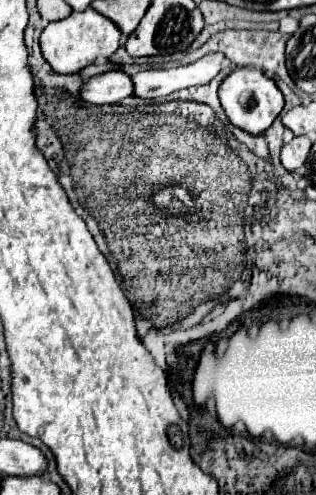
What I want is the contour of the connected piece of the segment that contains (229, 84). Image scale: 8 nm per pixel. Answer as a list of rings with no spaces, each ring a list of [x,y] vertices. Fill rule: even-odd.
[[[237,66],[227,74],[227,78],[219,86],[219,102],[229,122],[253,136],[263,136],[265,130],[273,124],[273,120],[281,114],[285,104],[277,84],[271,78],[267,78],[261,70],[247,68],[247,66],[241,66],[241,68]]]

